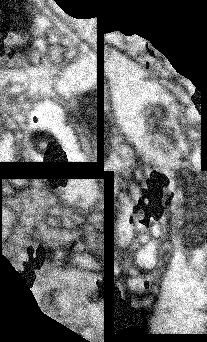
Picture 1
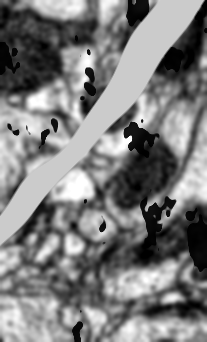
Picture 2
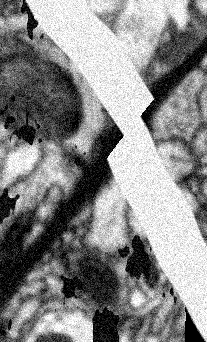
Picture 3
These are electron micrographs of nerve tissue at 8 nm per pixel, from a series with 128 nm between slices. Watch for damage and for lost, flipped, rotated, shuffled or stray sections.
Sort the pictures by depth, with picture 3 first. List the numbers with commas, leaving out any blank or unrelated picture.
3, 2, 1

